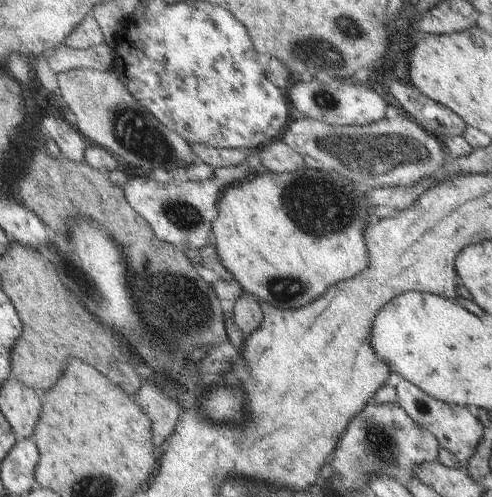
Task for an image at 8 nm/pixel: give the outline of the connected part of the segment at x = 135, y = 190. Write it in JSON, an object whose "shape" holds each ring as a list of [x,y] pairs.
{"shape":[[[216,171],[216,177],[212,181],[202,183],[194,183],[194,179],[162,183],[160,179],[152,179],[149,174],[144,175],[144,178],[128,179],[122,188],[128,203],[150,223],[160,241],[184,249],[199,250],[213,240],[213,223],[219,216],[219,199],[226,183],[231,182],[220,171]]]}

